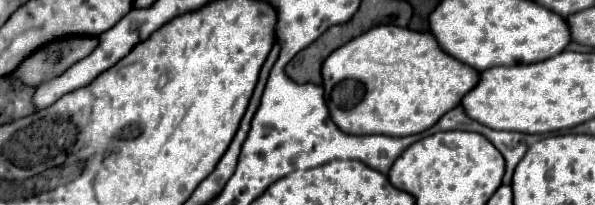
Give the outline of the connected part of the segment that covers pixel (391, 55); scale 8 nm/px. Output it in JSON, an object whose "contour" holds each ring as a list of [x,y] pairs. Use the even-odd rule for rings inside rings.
{"contour":[[[378,25],[350,43],[336,49],[322,65],[324,77],[324,93],[326,105],[334,123],[354,135],[368,133],[386,133],[380,129],[388,129],[388,135],[404,137],[430,129],[442,115],[460,105],[460,99],[476,87],[480,81],[480,73],[470,65],[450,57],[434,39],[434,35],[422,31],[410,31],[396,25]]]}

